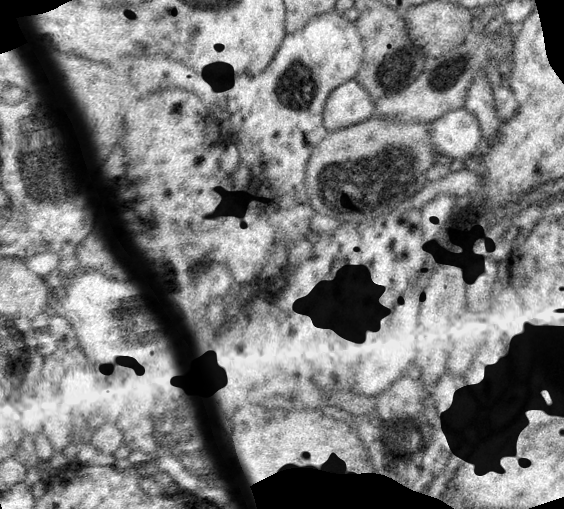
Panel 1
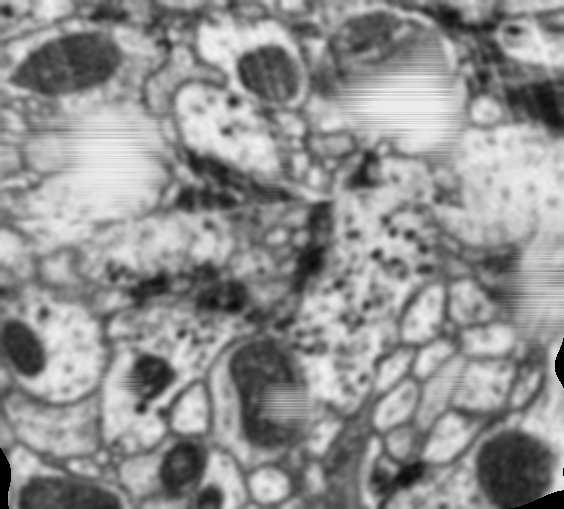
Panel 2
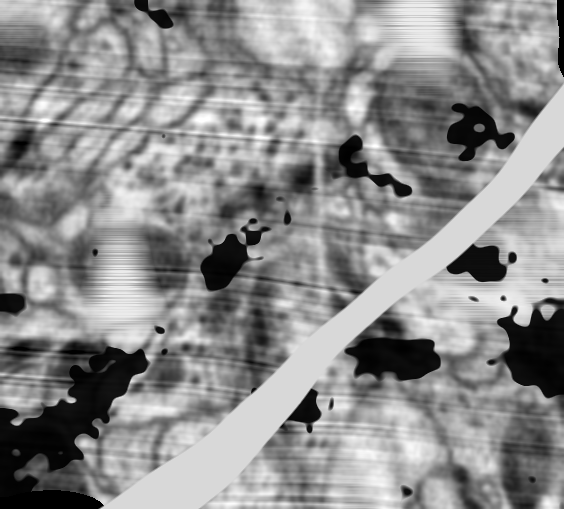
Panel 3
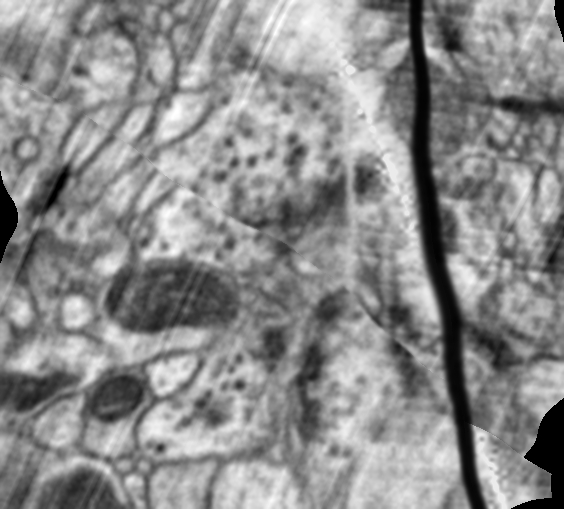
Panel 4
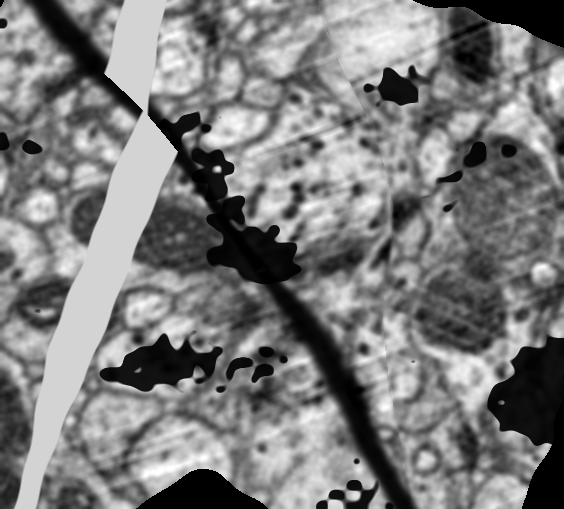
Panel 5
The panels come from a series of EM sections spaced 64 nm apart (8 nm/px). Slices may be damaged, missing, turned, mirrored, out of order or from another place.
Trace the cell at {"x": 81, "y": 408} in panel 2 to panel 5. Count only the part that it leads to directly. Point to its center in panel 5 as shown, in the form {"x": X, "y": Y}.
{"x": 112, "y": 420}

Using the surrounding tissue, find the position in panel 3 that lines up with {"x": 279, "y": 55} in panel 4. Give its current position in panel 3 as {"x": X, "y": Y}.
{"x": 263, "y": 46}

